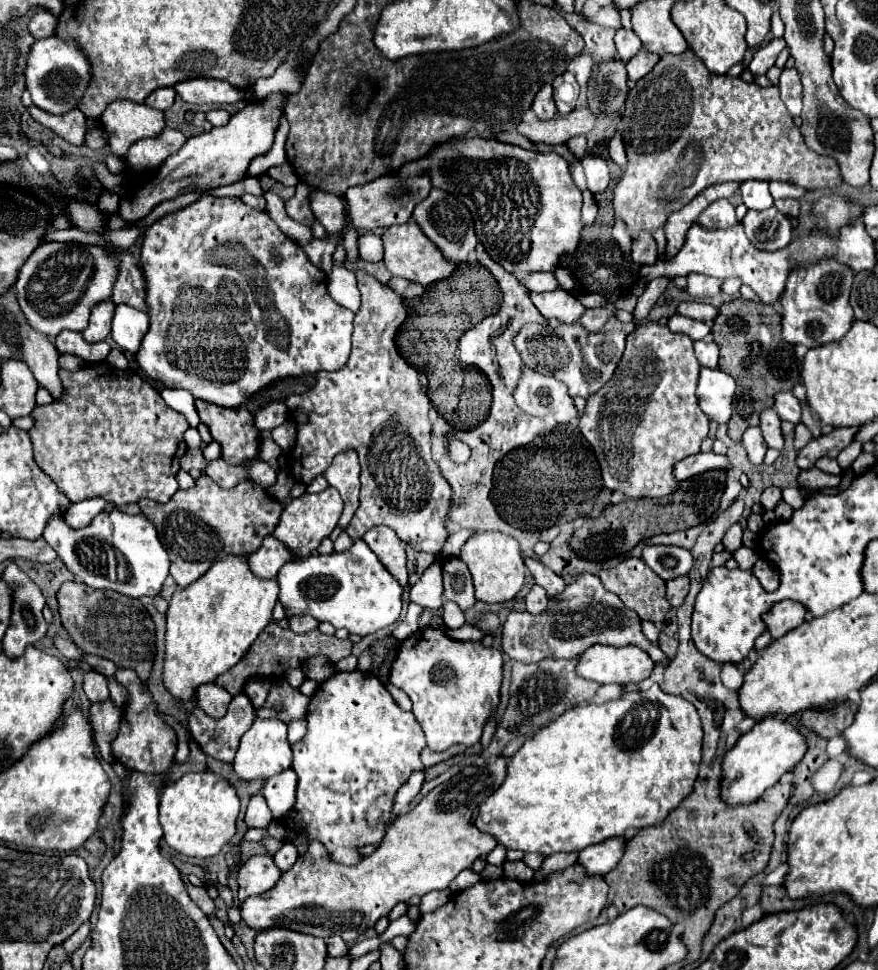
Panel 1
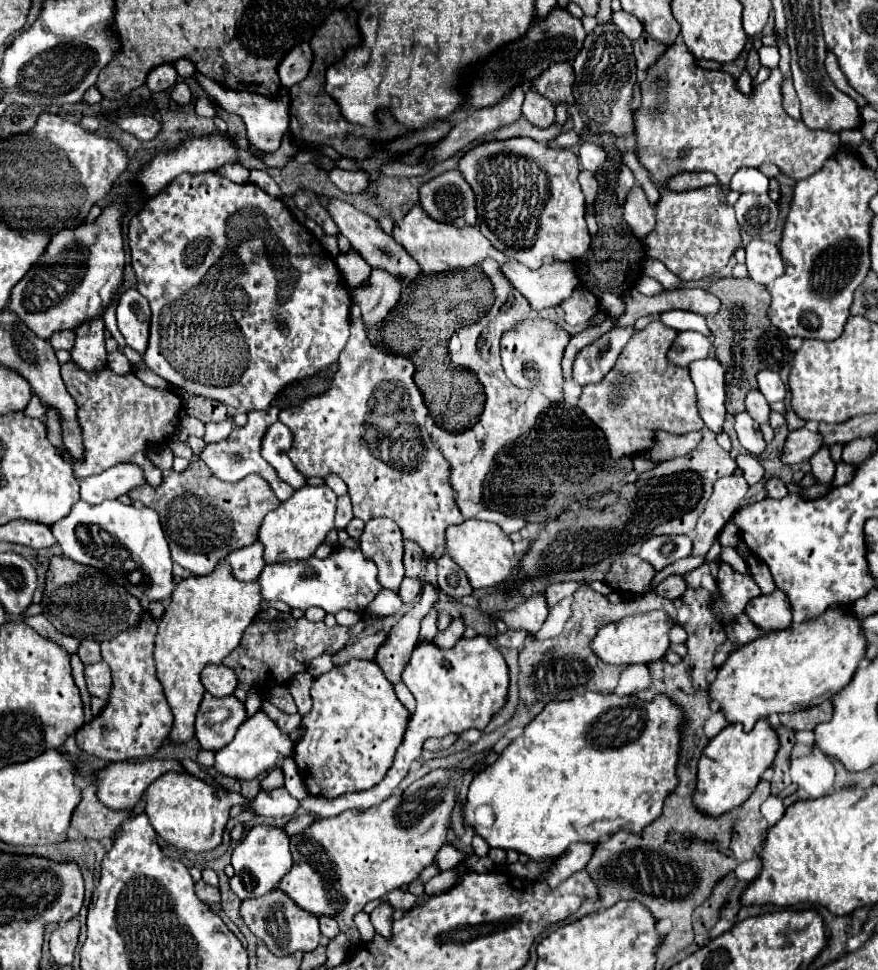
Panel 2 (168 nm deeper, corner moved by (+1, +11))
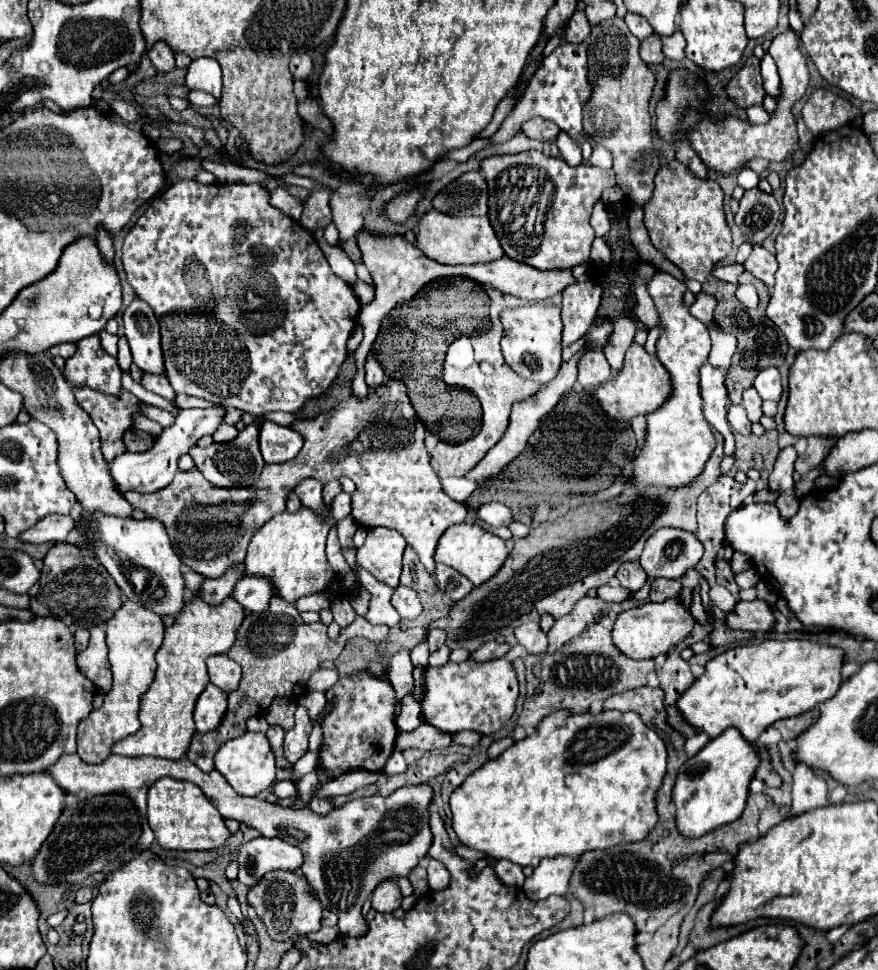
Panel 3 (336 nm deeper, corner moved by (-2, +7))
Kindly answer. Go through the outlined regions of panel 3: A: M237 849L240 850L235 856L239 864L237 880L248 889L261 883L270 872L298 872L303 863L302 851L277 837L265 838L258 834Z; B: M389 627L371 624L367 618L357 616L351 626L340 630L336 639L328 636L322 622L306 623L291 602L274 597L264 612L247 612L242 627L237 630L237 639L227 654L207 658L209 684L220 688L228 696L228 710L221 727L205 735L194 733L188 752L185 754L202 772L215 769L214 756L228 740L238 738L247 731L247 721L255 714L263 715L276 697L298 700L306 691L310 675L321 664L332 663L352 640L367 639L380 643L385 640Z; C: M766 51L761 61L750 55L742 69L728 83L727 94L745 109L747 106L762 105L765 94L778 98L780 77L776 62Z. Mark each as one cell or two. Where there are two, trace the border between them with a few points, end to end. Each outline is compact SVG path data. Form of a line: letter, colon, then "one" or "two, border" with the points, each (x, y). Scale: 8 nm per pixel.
A: one
B: two, border (226, 654), (240, 666), (239, 683), (235, 690), (227, 695)
C: two, border (761, 61), (759, 66), (765, 93)

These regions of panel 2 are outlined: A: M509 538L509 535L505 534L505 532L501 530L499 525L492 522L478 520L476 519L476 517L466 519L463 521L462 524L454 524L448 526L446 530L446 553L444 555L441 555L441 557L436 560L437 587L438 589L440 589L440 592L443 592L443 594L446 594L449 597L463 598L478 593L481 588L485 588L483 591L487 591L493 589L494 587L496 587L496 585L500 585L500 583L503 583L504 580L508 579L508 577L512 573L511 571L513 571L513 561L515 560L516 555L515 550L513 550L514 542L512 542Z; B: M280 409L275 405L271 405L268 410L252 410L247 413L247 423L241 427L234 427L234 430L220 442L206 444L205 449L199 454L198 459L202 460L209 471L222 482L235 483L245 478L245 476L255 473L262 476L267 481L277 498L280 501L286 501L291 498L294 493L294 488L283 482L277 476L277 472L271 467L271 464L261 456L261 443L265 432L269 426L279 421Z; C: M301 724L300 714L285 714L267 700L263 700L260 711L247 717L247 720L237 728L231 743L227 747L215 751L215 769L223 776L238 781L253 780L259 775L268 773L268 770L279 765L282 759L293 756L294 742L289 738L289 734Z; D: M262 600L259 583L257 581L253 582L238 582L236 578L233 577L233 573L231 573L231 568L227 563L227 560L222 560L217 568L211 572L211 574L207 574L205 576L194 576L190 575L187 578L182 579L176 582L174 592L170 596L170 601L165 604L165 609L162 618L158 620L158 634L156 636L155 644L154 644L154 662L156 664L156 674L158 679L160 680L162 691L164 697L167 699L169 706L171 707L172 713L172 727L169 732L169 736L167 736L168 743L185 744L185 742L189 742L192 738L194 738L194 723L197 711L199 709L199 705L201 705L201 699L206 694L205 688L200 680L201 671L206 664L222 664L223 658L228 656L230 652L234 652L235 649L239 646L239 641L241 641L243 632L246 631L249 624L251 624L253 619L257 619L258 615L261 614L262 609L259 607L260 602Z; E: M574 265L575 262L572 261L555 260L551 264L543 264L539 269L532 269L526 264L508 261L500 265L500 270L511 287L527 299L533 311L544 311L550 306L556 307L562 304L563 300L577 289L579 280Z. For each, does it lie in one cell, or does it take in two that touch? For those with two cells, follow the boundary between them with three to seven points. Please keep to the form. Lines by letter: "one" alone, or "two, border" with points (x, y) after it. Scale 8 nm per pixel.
A: two, border (445, 553), (462, 569), (475, 592)
B: one
C: two, border (259, 711), (264, 712), (281, 731), (288, 735)
D: one
E: one

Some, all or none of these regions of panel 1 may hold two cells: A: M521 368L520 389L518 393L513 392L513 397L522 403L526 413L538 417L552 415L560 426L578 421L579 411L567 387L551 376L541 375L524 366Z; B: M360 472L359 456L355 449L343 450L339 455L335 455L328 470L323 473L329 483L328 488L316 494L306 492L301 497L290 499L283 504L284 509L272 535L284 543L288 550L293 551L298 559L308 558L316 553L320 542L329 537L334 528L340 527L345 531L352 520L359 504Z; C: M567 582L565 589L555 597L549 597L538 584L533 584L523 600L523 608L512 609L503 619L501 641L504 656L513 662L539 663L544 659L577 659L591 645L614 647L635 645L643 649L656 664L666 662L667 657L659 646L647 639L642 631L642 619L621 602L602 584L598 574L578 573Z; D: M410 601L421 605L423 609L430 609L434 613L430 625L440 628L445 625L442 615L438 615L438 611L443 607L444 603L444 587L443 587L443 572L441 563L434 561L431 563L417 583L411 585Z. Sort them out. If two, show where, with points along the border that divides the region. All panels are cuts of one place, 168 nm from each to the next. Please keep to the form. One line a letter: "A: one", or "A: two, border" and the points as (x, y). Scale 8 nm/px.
A: one
B: two, border (329, 486), (333, 486), (336, 489), (342, 500), (342, 511), (337, 526)
C: two, border (549, 597), (545, 609), (535, 615), (522, 608)
D: one

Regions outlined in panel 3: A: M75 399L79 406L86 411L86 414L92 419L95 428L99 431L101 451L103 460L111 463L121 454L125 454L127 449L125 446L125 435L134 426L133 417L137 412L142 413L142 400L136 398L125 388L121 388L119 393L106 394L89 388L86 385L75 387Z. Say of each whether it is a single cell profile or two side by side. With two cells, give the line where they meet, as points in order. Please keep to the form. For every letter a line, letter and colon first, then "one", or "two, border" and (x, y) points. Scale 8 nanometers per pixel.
A: one

